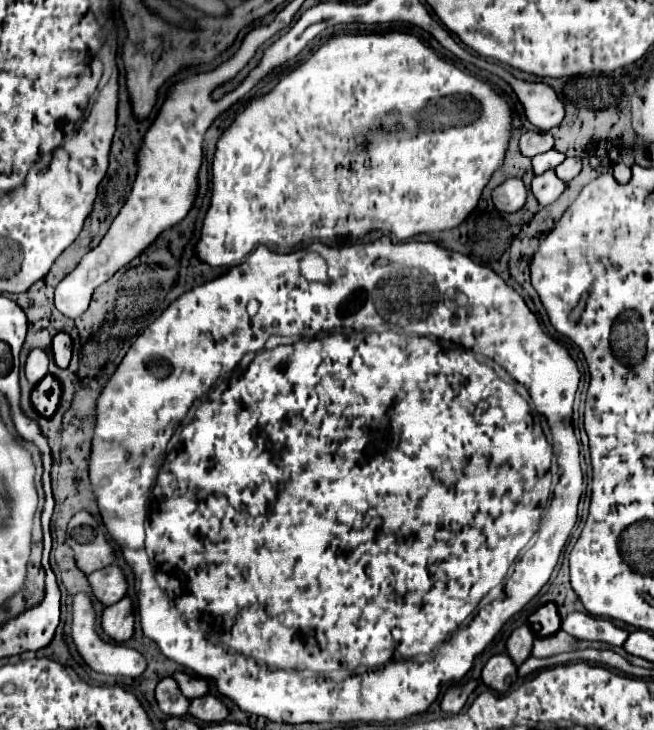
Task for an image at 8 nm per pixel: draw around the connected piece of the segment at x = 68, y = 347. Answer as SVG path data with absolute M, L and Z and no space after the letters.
M60 332L54 336L52 342L52 352L54 352L54 360L60 368L66 368L70 364L70 356L72 356L72 338L66 332Z

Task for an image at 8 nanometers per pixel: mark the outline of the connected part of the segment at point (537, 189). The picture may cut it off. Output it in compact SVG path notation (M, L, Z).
M548 170L546 174L540 174L532 180L532 194L536 196L536 200L540 202L540 206L546 206L546 204L552 204L554 200L560 198L560 194L564 192L566 188L566 182L562 182L554 170Z

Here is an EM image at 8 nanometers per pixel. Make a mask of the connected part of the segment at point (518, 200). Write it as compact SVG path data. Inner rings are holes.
M510 178L502 186L498 186L492 194L494 206L500 212L518 212L528 198L528 188L524 186L522 180Z

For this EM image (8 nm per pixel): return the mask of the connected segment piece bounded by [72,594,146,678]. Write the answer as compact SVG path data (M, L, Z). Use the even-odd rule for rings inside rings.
M78 594L74 598L74 620L72 620L72 638L74 644L80 652L80 656L84 658L84 662L100 672L100 674L110 674L110 676L128 676L128 678L136 678L146 670L146 658L136 652L134 648L128 648L124 644L114 644L114 642L106 642L96 634L96 610L92 604L92 598L88 594Z

